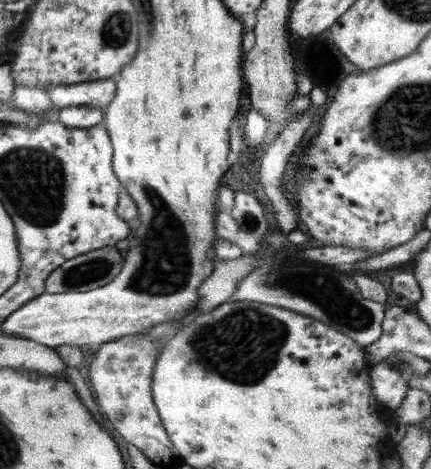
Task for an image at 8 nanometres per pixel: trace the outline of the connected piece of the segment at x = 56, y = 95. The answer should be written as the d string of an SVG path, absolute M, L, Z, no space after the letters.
M96 80L74 84L47 86L44 91L50 96L55 111L59 108L78 105L98 107L106 111L116 93L115 80Z

